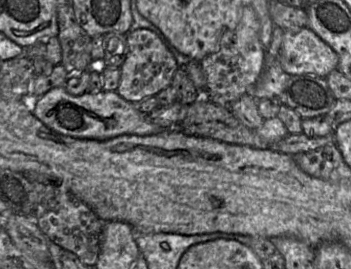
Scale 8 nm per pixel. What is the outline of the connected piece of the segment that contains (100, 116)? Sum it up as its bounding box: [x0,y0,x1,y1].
[28,87,165,141]

